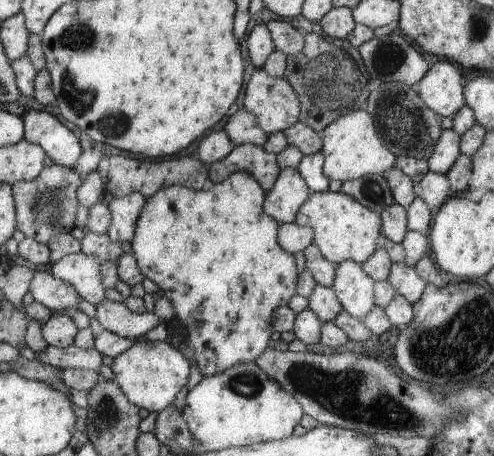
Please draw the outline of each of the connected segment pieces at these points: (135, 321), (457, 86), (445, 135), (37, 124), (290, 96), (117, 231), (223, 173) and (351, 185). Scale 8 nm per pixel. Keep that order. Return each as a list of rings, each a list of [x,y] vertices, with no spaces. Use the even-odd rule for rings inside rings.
[[[104,299],[96,306],[98,322],[111,333],[127,339],[142,339],[162,321],[154,311],[146,311],[142,314],[130,312],[123,302]]]
[[[450,62],[432,64],[415,87],[424,104],[441,117],[451,117],[464,106],[464,78]]]
[[[442,129],[432,154],[427,158],[429,170],[446,174],[462,154],[459,142],[460,135],[454,129]]]
[[[30,110],[24,114],[27,142],[43,148],[55,165],[73,169],[80,156],[78,138],[52,114]]]
[[[263,68],[256,69],[244,89],[244,109],[255,115],[256,122],[270,136],[290,128],[299,121],[302,102],[287,78],[272,78]]]
[[[139,192],[125,197],[113,197],[106,200],[111,212],[111,223],[106,233],[116,242],[131,242],[135,233],[136,221],[143,212],[147,198]]]
[[[246,143],[237,145],[226,158],[211,164],[211,179],[213,184],[218,184],[243,170],[248,170],[266,192],[274,186],[281,171],[274,153],[264,150],[263,146]]]
[[[364,175],[344,181],[340,191],[355,198],[362,206],[376,214],[380,214],[393,203],[389,184],[382,175]]]

